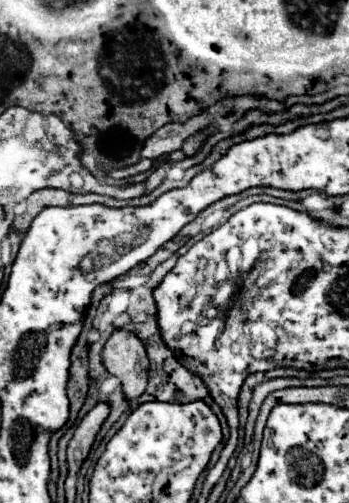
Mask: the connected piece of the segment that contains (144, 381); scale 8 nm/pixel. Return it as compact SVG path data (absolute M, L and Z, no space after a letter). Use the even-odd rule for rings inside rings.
M116 329L104 345L106 369L122 381L126 399L136 399L148 385L148 355L142 339L132 329Z

